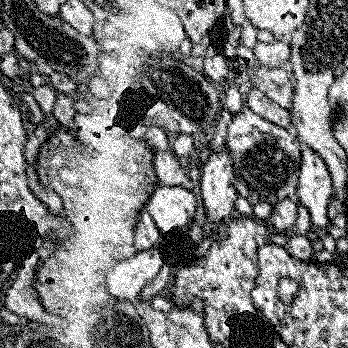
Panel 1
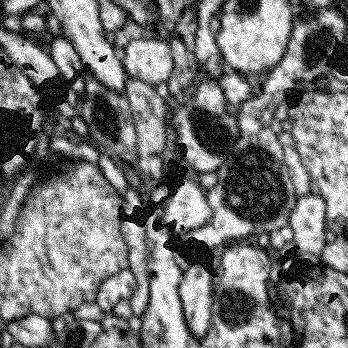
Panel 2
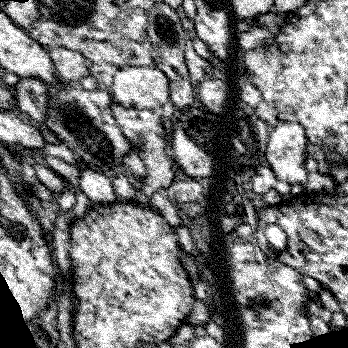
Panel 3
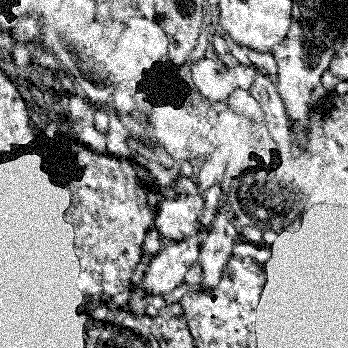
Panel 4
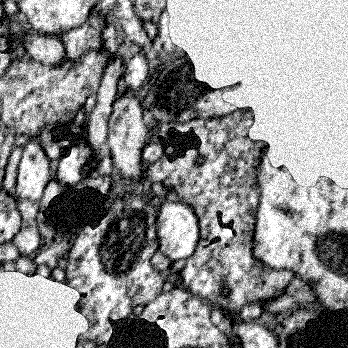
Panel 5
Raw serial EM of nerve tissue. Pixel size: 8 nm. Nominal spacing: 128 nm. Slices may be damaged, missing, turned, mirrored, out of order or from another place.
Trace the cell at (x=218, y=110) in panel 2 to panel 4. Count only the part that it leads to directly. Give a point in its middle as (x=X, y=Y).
(x=215, y=84)

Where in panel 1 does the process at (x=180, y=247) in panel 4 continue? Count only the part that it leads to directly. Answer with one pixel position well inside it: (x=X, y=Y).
(x=132, y=276)

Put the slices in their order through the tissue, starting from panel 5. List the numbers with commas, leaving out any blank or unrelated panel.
5, 1, 4, 3, 2

